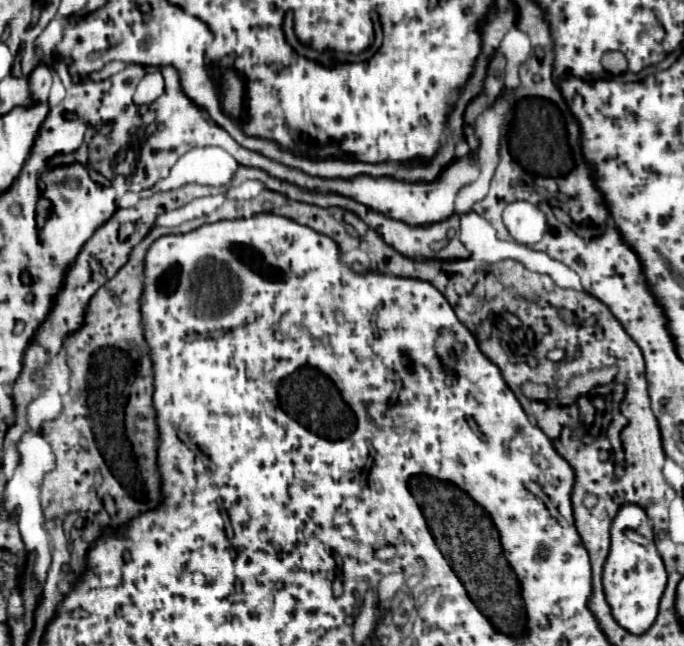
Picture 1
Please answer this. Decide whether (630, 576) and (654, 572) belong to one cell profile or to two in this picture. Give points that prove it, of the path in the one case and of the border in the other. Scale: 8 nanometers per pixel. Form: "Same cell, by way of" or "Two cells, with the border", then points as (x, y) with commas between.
Same cell, by way of (652, 575)

